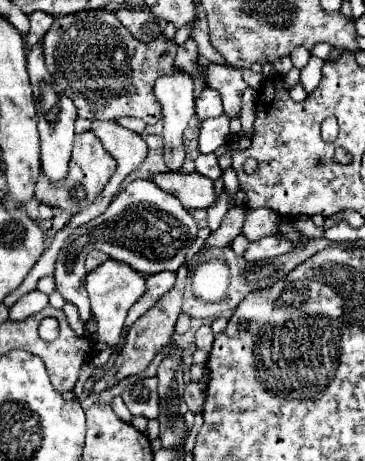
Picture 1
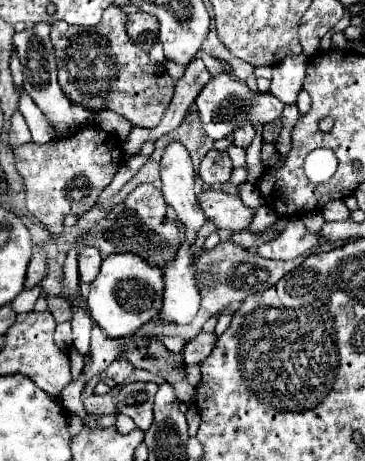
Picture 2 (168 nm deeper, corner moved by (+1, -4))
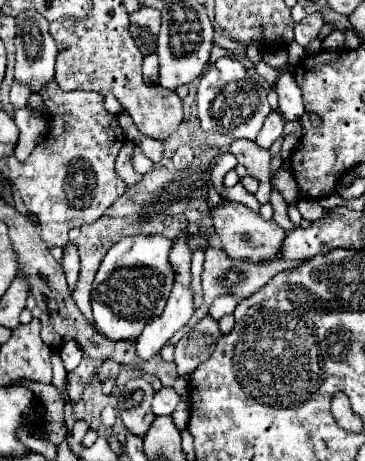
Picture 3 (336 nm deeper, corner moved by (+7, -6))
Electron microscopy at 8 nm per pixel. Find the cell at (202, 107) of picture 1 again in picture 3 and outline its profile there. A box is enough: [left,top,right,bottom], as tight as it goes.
[197,56,271,140]

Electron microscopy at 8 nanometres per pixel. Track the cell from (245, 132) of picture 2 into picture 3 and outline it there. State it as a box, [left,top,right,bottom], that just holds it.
[229,140,271,204]

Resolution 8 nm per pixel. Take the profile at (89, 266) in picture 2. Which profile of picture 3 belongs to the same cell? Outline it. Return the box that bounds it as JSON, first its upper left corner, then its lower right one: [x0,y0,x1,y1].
[61,244,79,290]

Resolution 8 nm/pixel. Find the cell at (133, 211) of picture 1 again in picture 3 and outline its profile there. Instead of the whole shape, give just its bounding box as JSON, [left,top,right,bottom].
[59,340,83,372]

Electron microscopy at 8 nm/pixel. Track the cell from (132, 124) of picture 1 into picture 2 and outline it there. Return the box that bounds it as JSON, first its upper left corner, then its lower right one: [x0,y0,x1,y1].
[95,110,133,140]

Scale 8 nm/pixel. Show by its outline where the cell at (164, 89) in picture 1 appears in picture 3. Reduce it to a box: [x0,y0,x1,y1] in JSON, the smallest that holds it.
[137,232,193,360]

